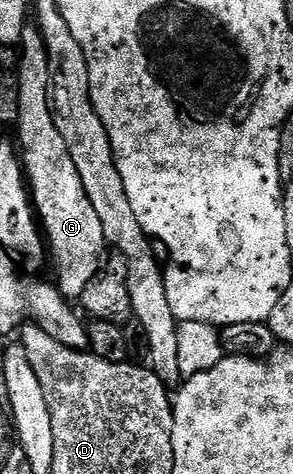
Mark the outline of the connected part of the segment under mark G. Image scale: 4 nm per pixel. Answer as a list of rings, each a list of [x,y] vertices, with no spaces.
[[[28,27],[23,30],[22,49],[23,58],[17,64],[17,145],[29,180],[33,208],[41,222],[46,244],[47,241],[51,244],[51,253],[55,256],[54,280],[57,288],[65,298],[79,299],[87,284],[99,274],[105,260],[103,249],[108,248],[107,236],[101,227],[101,219],[97,219],[97,211],[93,211],[93,203],[89,203],[89,195],[85,195],[85,183],[81,183],[81,175],[77,175],[77,163],[73,163],[73,158],[69,156],[69,147],[65,147],[65,139],[61,139],[61,131],[57,131],[57,123],[51,114],[49,59],[38,28]]]

